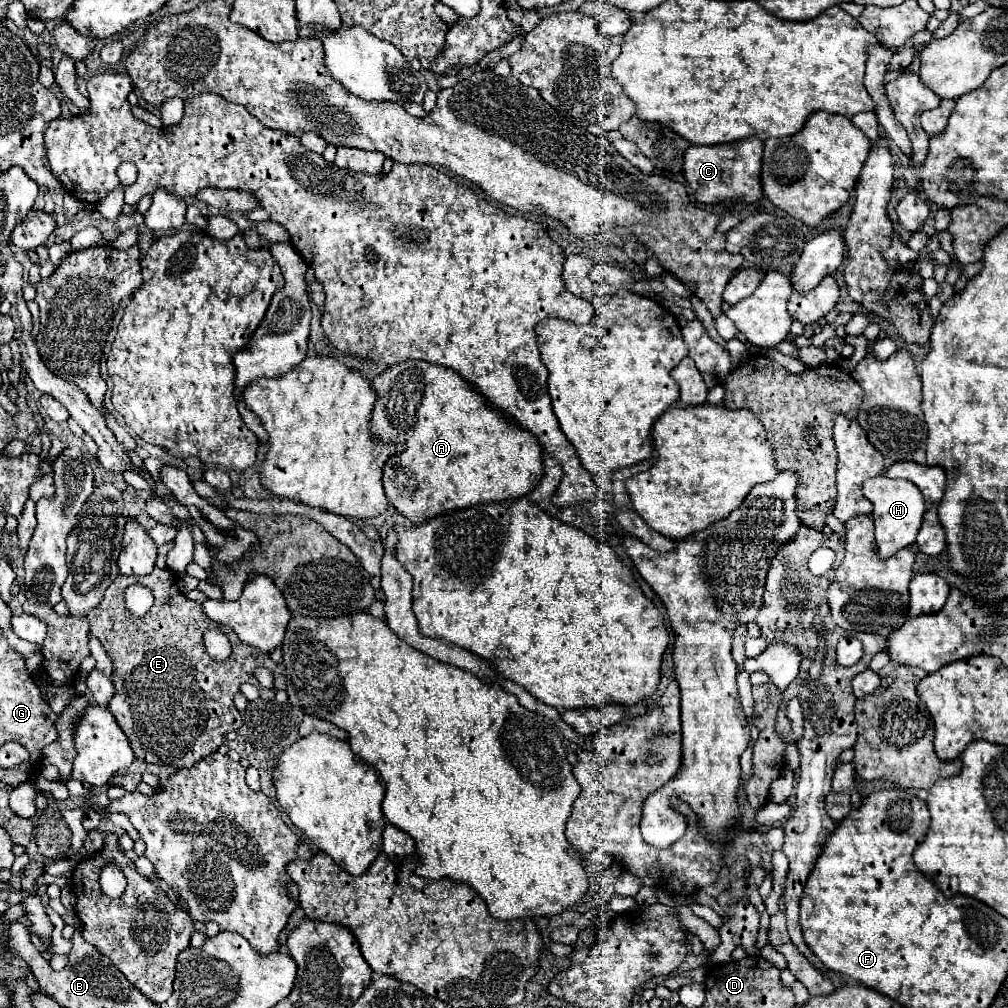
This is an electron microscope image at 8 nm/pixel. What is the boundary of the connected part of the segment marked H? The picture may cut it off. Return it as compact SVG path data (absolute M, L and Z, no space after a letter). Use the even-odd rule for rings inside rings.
M877 475L863 485L863 497L873 503L873 523L875 523L875 543L881 559L889 559L899 549L915 543L917 531L923 521L925 501L921 491L905 479L889 479L885 475Z

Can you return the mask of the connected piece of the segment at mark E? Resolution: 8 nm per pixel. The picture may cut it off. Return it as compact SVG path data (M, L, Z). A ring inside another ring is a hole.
M157 567L149 577L121 577L121 575L119 575L119 577L109 585L109 589L105 591L103 601L93 609L93 613L89 613L87 619L89 619L89 625L91 625L91 631L89 631L89 633L93 633L93 635L101 641L103 649L107 651L109 659L113 661L113 675L111 675L111 679L113 679L113 685L115 685L115 695L111 697L107 709L113 713L115 721L119 723L119 727L127 733L127 737L129 737L129 741L131 741L131 747L133 747L133 751L135 751L135 757L137 757L137 759L143 759L145 763L171 765L173 769L189 769L193 763L201 761L201 757L207 757L207 755L211 755L211 753L215 753L215 751L219 749L219 745L225 741L225 739L223 739L225 733L229 733L229 731L237 731L237 729L241 727L241 713L239 713L237 707L233 705L233 697L235 697L235 693L239 693L241 683L251 683L251 685L255 685L260 693L260 697L264 700L273 699L275 693L277 693L279 689L285 689L285 667L283 667L283 665L275 665L275 663L271 661L269 655L265 655L265 653L257 653L257 649L253 649L251 645L245 645L245 643L237 637L237 633L233 633L231 627L225 627L225 629L223 629L223 631L227 633L231 645L233 645L233 653L231 653L229 661L225 661L225 663L217 663L217 661L213 661L213 659L205 653L203 633L205 633L207 629L211 629L211 627L219 627L219 625L215 625L215 621L211 621L211 619L203 613L201 603L197 603L197 601L189 601L189 599L177 589L177 581L175 581L175 577L173 577L173 573L171 573L169 569L159 569L159 567ZM129 585L143 585L143 587L149 587L149 589L153 591L155 603L153 603L153 609L149 609L149 611L145 613L145 617L137 617L137 615L133 615L133 613L125 607L123 591L125 591ZM255 667L267 667L269 671L273 671L273 675L275 675L275 687L273 687L273 689L263 688L257 683L257 679L253 677L253 669L255 669Z

